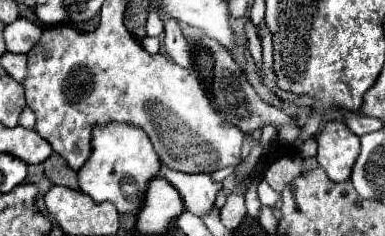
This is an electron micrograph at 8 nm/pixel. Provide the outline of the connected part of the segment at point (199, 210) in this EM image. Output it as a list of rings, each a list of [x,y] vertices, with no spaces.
[[[162,167],[160,177],[164,177],[168,183],[172,183],[176,187],[176,191],[182,197],[182,203],[184,203],[186,211],[190,211],[198,217],[204,217],[212,211],[216,195],[222,189],[222,183],[214,181],[206,173],[186,175],[186,173],[170,171],[170,169]]]

